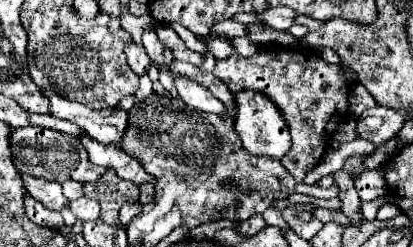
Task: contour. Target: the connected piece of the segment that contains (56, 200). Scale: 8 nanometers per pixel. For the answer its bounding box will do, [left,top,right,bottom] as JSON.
[22,176,68,210]

